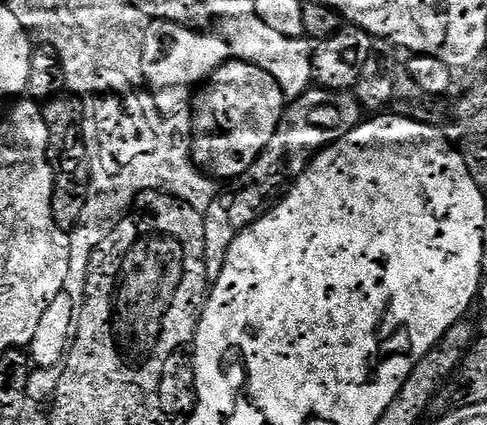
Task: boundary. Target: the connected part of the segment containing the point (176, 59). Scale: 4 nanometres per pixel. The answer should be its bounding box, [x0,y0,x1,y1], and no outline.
[142,20,229,118]

